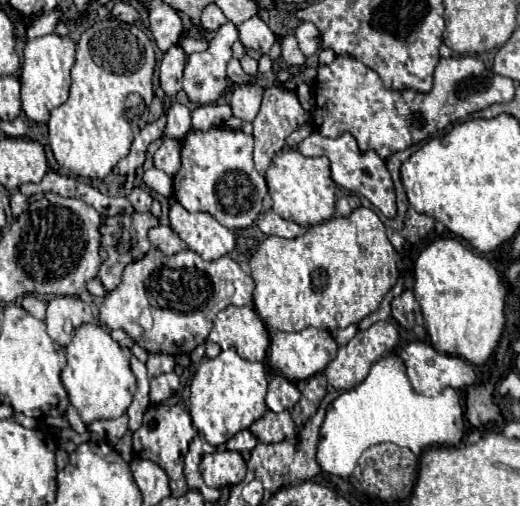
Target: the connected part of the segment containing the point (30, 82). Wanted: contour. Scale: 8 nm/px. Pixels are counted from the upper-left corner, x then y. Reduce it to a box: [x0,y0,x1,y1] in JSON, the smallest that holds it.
[20,35,76,123]

